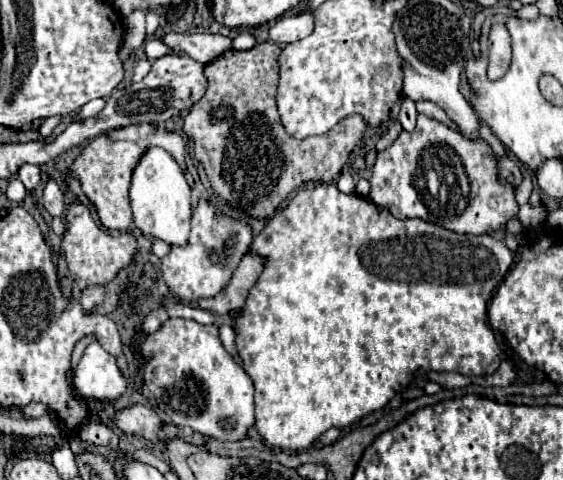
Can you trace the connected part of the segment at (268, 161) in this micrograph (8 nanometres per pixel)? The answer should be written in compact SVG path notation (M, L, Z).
M264 42L264 44L256 44L252 50L244 50L244 52L228 50L228 52L220 54L218 58L214 58L212 62L208 62L206 68L204 68L204 74L206 74L210 86L208 86L206 94L202 96L202 100L196 102L196 104L190 108L188 116L184 118L184 128L182 128L182 130L188 134L188 138L192 138L192 142L194 142L194 156L204 164L204 170L206 170L210 182L212 182L212 188L214 188L226 202L230 202L230 204L236 206L236 208L246 210L246 212L248 212L250 216L254 216L254 218L270 218L270 216L276 212L276 208L288 198L288 194L292 194L296 188L300 188L300 186L306 184L306 182L312 182L312 180L316 180L316 182L326 182L326 184L334 182L334 180L340 176L340 170L342 170L344 162L348 160L350 152L352 152L354 146L360 142L360 138L362 138L362 134L364 134L364 130L366 130L364 118L360 118L360 116L356 114L356 116L348 116L348 118L340 120L332 130L328 130L328 132L322 134L322 136L310 136L310 138L304 138L304 140L296 140L296 138L292 138L292 136L284 130L284 126L282 126L282 122L280 122L280 116L278 116L278 110L276 110L278 54L280 54L280 50L282 50L282 48L280 48L276 42Z

